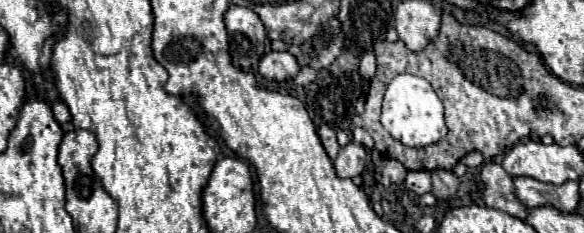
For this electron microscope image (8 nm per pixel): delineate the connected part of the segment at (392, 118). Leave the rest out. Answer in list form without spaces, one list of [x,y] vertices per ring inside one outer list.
[[[412,74],[396,76],[386,90],[382,104],[382,126],[388,134],[410,148],[426,148],[446,138],[448,128],[444,120],[444,104],[428,80]]]

